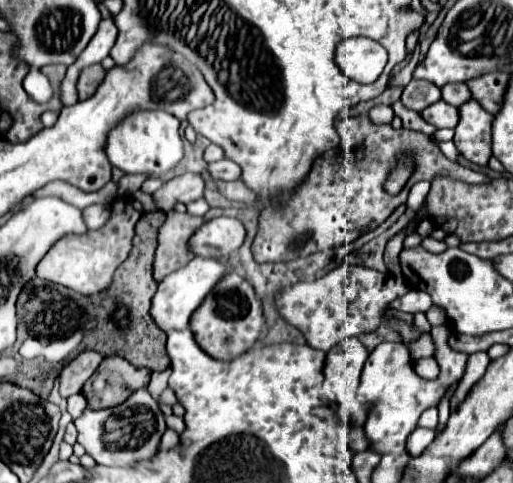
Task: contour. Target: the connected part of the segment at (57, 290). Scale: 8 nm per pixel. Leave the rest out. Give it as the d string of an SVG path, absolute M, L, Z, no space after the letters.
M146 212L142 214L142 218L136 224L136 234L132 238L132 250L126 258L126 262L122 262L120 268L116 268L112 284L94 296L82 296L76 294L64 286L58 284L40 284L36 288L36 292L32 294L32 286L24 286L18 300L16 300L16 314L18 314L18 340L24 340L28 334L36 336L42 344L48 344L54 338L64 338L70 336L72 332L76 332L84 322L88 322L90 318L94 318L98 322L96 326L96 352L104 354L118 354L124 356L132 366L144 366L150 370L166 370L170 366L170 358L166 354L166 334L162 330L156 330L156 326L152 326L152 320L148 318L148 306L152 300L152 294L156 292L156 280L152 278L152 260L154 260L154 250L156 250L156 236L158 236L158 226L164 224L166 214L164 212Z

